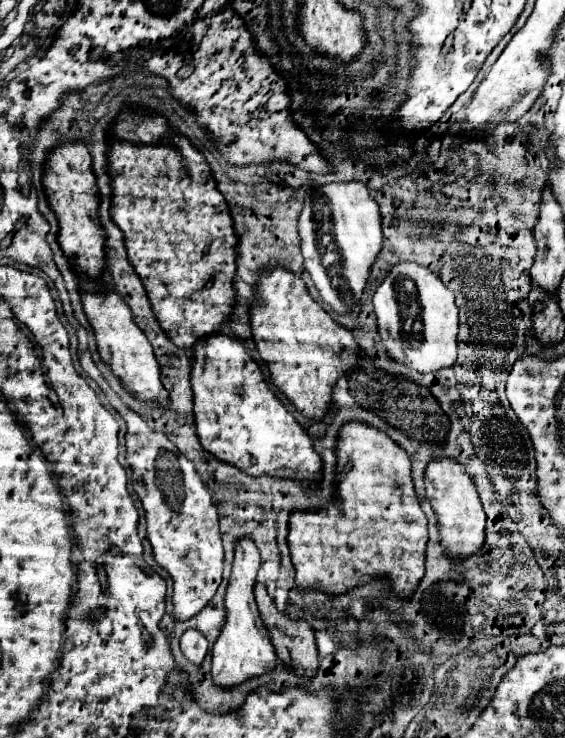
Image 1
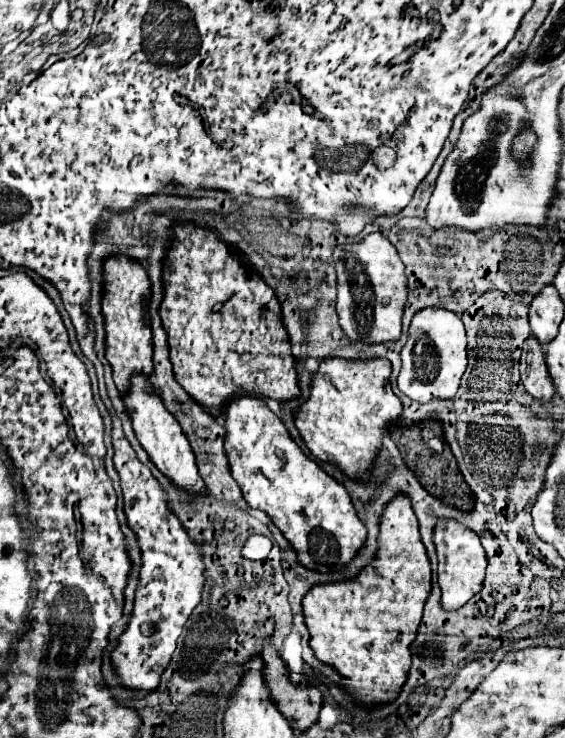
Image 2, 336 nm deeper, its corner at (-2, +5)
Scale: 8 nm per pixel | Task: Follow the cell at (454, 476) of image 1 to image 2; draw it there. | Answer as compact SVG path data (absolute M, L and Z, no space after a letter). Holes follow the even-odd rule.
M439 519L435 529L433 529L433 543L437 549L437 559L439 559L439 587L441 587L441 605L447 611L459 609L465 605L475 593L481 591L483 577L485 577L485 567L487 567L487 555L481 545L481 537L465 527L463 523L455 519Z

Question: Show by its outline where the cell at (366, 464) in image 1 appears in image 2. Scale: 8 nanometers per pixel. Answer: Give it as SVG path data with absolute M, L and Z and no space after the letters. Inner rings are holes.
M395 493L395 497L385 505L379 521L377 545L379 547L373 561L357 577L347 581L313 585L309 593L303 597L305 625L311 633L311 647L317 659L327 665L333 665L347 681L345 685L353 699L369 705L387 703L399 695L407 679L407 671L411 667L409 645L417 635L423 605L431 591L431 567L419 537L419 525L411 509L409 495Z

